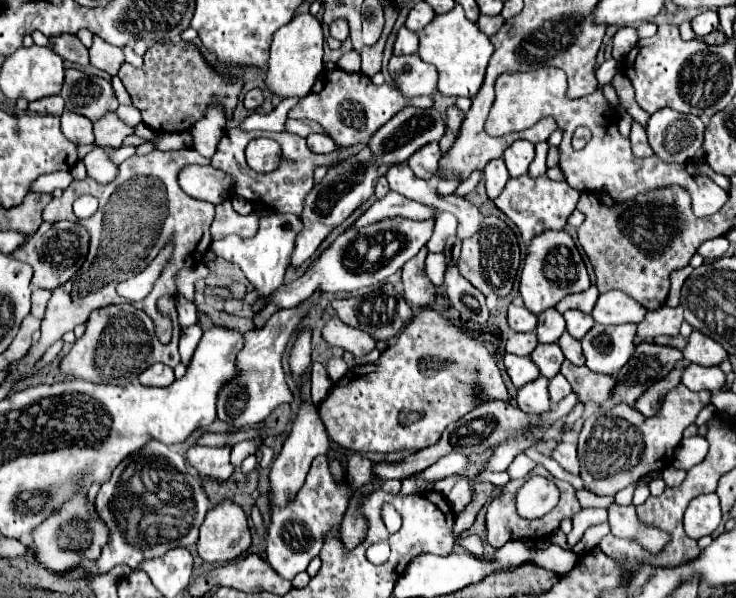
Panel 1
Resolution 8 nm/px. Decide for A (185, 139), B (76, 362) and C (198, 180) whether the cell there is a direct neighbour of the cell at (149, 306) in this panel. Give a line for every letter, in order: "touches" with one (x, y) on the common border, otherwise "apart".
A: touches (173, 150)
B: touches (161, 314)
C: touches (185, 191)

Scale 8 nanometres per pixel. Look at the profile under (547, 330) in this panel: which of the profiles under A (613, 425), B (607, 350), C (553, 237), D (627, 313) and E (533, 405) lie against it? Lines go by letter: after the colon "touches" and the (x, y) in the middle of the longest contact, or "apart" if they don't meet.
A: apart
B: apart
C: touches (545, 309)
D: apart
E: apart

